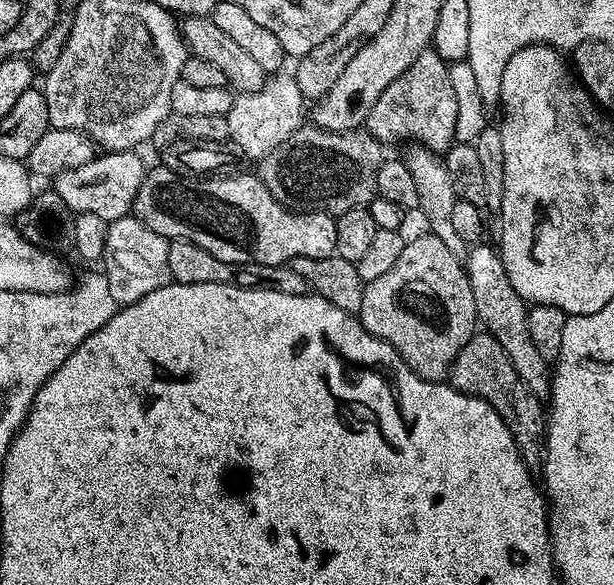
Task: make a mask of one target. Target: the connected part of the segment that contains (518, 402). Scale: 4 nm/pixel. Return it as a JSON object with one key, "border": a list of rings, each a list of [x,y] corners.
{"border":[[[478,331],[467,342],[467,346],[459,350],[455,362],[449,368],[447,380],[457,391],[487,401],[511,430],[517,447],[521,449],[521,455],[526,461],[533,462],[536,456],[538,459],[547,420],[542,401],[540,404],[537,401],[540,399],[525,387],[519,374],[515,374],[503,346],[499,346],[499,342],[490,332]]]}

